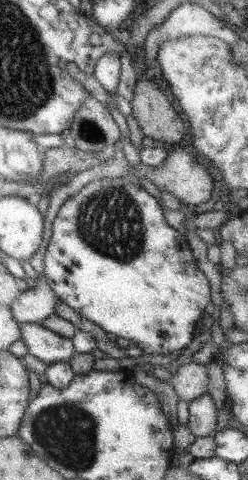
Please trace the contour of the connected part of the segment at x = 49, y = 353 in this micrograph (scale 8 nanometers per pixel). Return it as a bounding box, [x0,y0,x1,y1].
[20,323,74,365]

